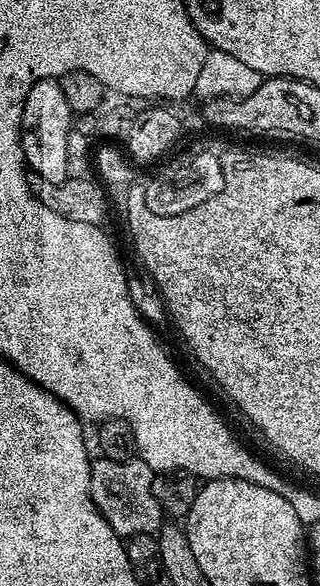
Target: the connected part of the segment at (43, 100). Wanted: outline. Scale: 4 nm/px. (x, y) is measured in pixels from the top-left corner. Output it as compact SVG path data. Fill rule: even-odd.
M52 78L40 80L32 87L30 94L26 94L24 113L20 123L20 145L24 151L25 165L46 182L60 184L63 180L69 179L68 171L66 170L66 138L73 130L74 113L69 103L66 102L66 95L63 94L62 86Z

